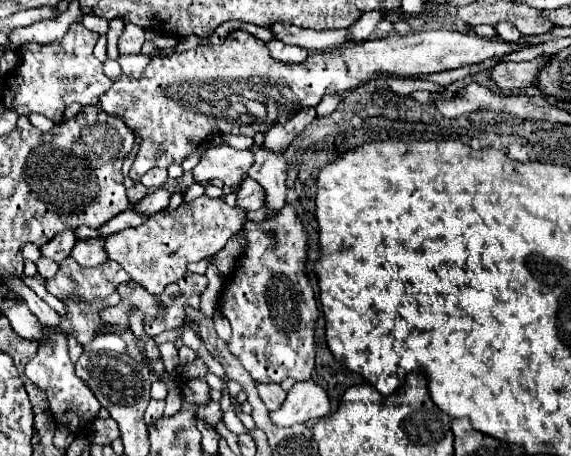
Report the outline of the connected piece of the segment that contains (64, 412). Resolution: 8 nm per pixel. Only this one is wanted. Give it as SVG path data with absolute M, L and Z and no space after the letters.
M55 336L49 338L51 346L39 346L37 356L25 366L25 376L39 386L41 390L47 392L49 402L51 402L51 412L55 416L55 420L59 424L65 424L71 432L81 432L83 428L87 428L87 424L91 420L97 418L97 412L101 408L101 404L95 400L93 392L87 388L87 384L75 374L75 366L69 360L67 354L67 338L65 336Z

